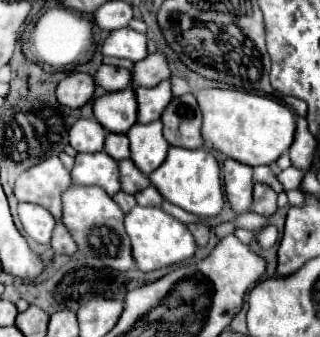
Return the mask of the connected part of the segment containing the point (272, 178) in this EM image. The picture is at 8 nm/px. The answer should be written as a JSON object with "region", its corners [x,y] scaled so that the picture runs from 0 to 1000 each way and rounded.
{"region":[[[800,496],[794,501],[794,537],[813,537],[813,543],[831,543],[844,549],[856,567],[881,567],[881,543],[869,537],[863,513],[844,501],[844,496]]]}

